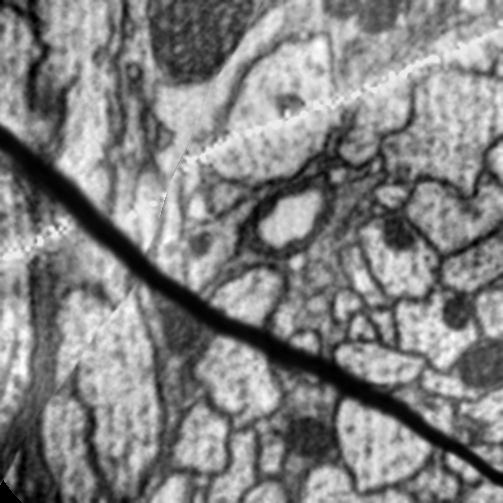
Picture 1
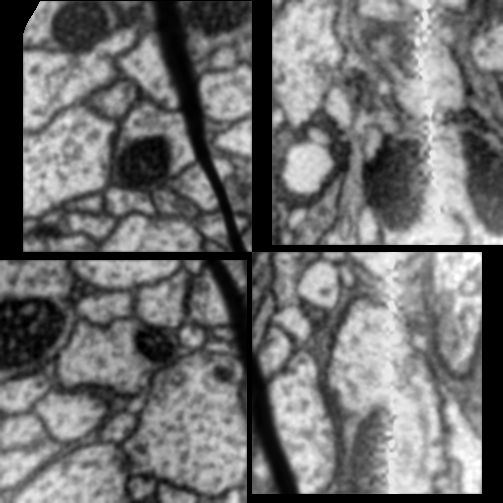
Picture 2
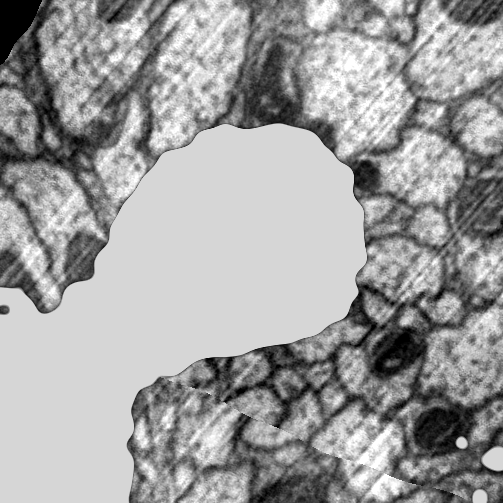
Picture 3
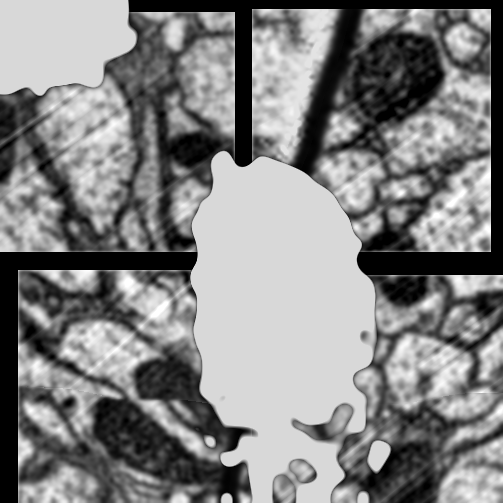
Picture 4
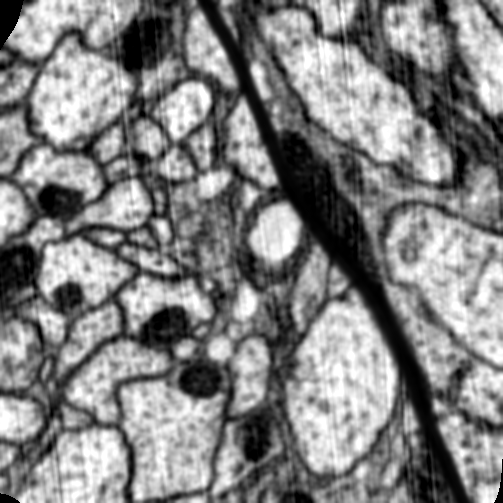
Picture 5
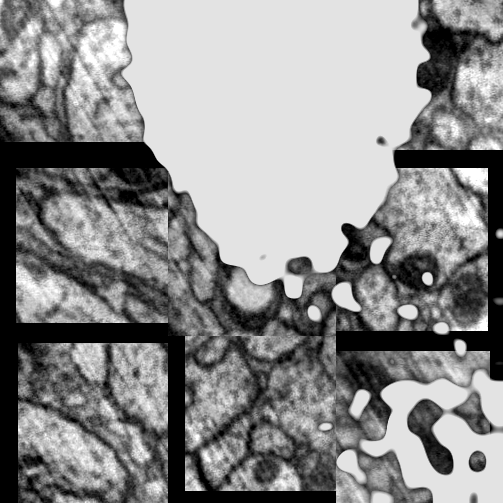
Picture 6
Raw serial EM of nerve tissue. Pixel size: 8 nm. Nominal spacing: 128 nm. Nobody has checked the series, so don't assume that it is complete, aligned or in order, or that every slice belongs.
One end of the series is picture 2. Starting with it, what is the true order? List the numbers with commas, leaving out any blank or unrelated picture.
2, 4, 3, 6, 5, 1

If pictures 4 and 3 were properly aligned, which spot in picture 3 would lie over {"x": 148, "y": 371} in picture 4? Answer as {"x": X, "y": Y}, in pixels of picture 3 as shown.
{"x": 88, "y": 256}

